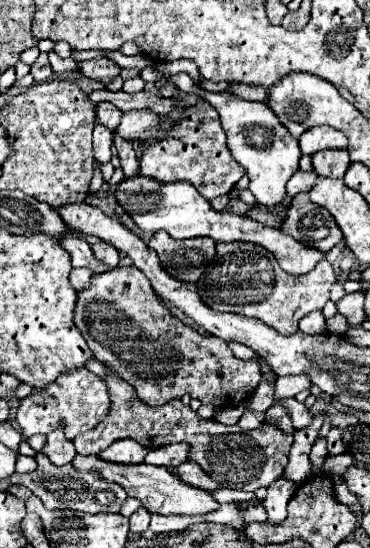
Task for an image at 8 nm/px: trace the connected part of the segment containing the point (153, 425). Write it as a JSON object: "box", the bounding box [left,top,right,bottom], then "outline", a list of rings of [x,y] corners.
{"box":[72,367,294,491],"outline":[[[106,367],[106,371],[108,377],[104,381],[110,393],[110,411],[92,431],[82,433],[72,441],[77,454],[98,455],[110,443],[126,437],[138,441],[146,449],[156,449],[160,445],[176,441],[188,441],[192,447],[190,457],[196,459],[194,463],[198,463],[222,487],[256,491],[258,487],[268,487],[284,473],[294,439],[272,423],[264,423],[252,431],[230,433],[230,427],[224,427],[214,419],[202,419],[190,405],[184,405],[180,399],[150,407],[148,403],[138,399],[136,389],[128,381],[124,381],[112,367]]]}

